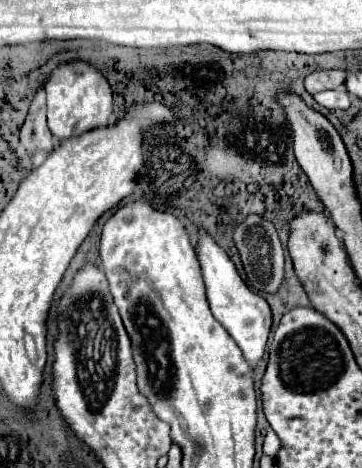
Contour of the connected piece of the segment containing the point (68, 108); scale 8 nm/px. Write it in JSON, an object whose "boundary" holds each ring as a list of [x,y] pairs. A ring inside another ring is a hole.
{"boundary":[[[68,61],[54,67],[46,79],[48,127],[58,141],[82,135],[90,129],[106,127],[112,115],[112,89],[100,69],[88,61]]]}

